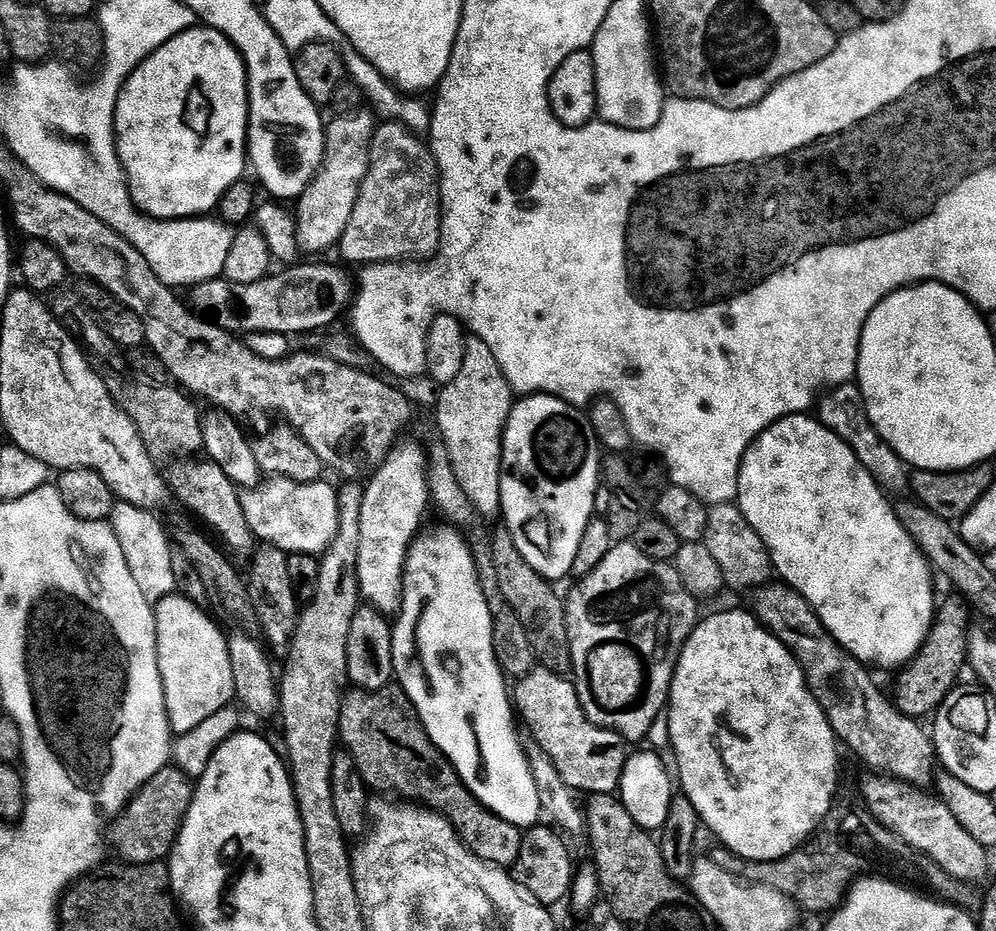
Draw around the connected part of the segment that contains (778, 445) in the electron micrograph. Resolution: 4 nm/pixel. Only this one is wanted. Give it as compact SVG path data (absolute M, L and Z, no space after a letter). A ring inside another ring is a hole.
M808 414L788 416L785 420L771 424L761 436L757 436L753 444L748 447L744 461L740 463L735 503L746 518L746 522L758 534L758 538L762 538L768 557L772 559L775 575L788 587L802 594L802 598L806 598L806 602L816 611L816 617L822 622L826 631L861 664L865 666L877 664L880 668L900 670L912 663L912 660L919 655L932 630L938 607L936 588L932 585L934 569L914 542L914 538L902 526L893 501L890 502L884 497L885 489L870 474L870 470L866 470L866 466L858 462L852 447L842 438L838 438L838 434L831 432L825 424L820 423L819 419L812 417L811 420L810 417L811 415Z

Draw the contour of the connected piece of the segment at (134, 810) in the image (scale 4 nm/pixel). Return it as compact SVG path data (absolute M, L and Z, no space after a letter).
M169 766L150 778L132 797L127 808L116 817L110 828L110 840L116 843L116 852L126 864L155 864L171 856L182 822L192 805L193 785L189 777L176 766Z

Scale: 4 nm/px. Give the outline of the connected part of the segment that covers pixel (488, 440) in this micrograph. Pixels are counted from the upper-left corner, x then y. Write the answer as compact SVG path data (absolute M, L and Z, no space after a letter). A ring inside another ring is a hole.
M479 338L469 339L464 346L464 361L458 378L443 385L439 392L436 424L444 439L443 451L448 454L458 482L477 517L499 515L503 430L510 418L514 393L498 366L498 358L494 358L494 350Z

